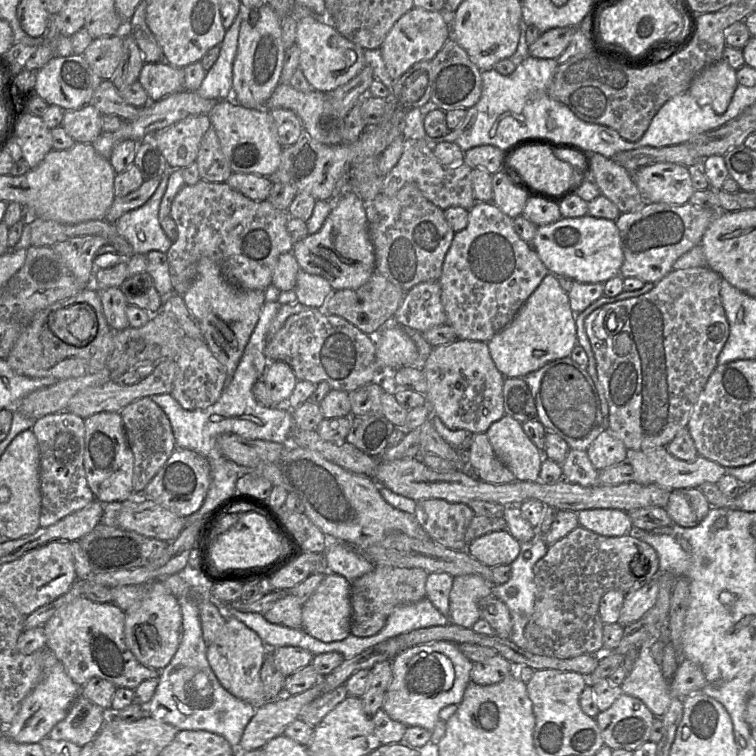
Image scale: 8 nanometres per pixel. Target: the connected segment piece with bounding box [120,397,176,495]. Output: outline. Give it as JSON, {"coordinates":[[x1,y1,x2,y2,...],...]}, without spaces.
{"coordinates":[[140,398,120,412,127,442,134,455,133,491,141,495,148,483,166,463,176,449,170,421,164,411,151,399]]}

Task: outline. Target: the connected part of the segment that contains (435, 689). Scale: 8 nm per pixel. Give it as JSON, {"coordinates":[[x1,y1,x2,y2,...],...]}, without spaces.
{"coordinates":[[433,641,408,648,391,660,392,679,384,695,382,709,392,720,406,727,419,726,432,732,440,711,462,702,471,682,474,663,460,651,459,645]]}

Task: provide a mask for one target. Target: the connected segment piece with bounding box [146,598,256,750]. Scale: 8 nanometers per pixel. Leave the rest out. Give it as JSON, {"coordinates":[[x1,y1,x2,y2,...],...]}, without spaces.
{"coordinates":[[191,598,178,600,182,613,182,635,175,655,160,671,158,686,146,706,147,712,179,731,204,730,219,734,238,750,244,729,256,708,233,696,221,685,207,660,207,644,203,638,197,603]]}

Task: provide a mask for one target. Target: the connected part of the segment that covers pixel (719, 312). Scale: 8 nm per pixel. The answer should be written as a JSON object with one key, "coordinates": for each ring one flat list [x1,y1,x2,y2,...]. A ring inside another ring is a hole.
{"coordinates":[[708,266,672,270,668,275,657,282,653,289,647,293,637,297,604,304,595,309,585,318,585,332,589,338,596,361,598,379,603,387,604,396,609,406,609,425,607,430,610,430,615,437,620,439,629,451,640,451,662,446,665,447,682,429,687,426,691,412,699,395,704,389,710,375,718,366,718,356,727,342,730,333,730,325,721,300,721,278,722,277,718,273,710,269],[604,306,613,306,613,308,620,307,621,311,615,311,607,317,607,322,609,322,607,329,611,332,616,332,617,338,600,339,593,331,593,322,600,314,600,309],[715,324,724,325,724,335,719,341,714,341,708,334,709,326]]}

